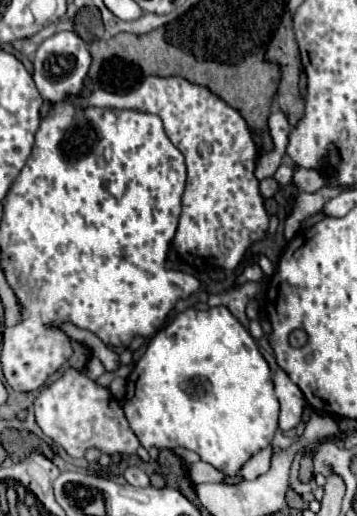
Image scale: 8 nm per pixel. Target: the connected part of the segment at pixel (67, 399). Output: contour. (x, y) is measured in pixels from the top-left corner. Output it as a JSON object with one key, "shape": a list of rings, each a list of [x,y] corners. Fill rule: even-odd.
{"shape":[[[68,367],[58,381],[40,391],[34,401],[36,423],[46,437],[60,445],[70,457],[80,459],[88,449],[98,449],[104,455],[132,455],[140,447],[136,435],[130,431],[120,403],[108,387],[98,385],[82,371]]]}

